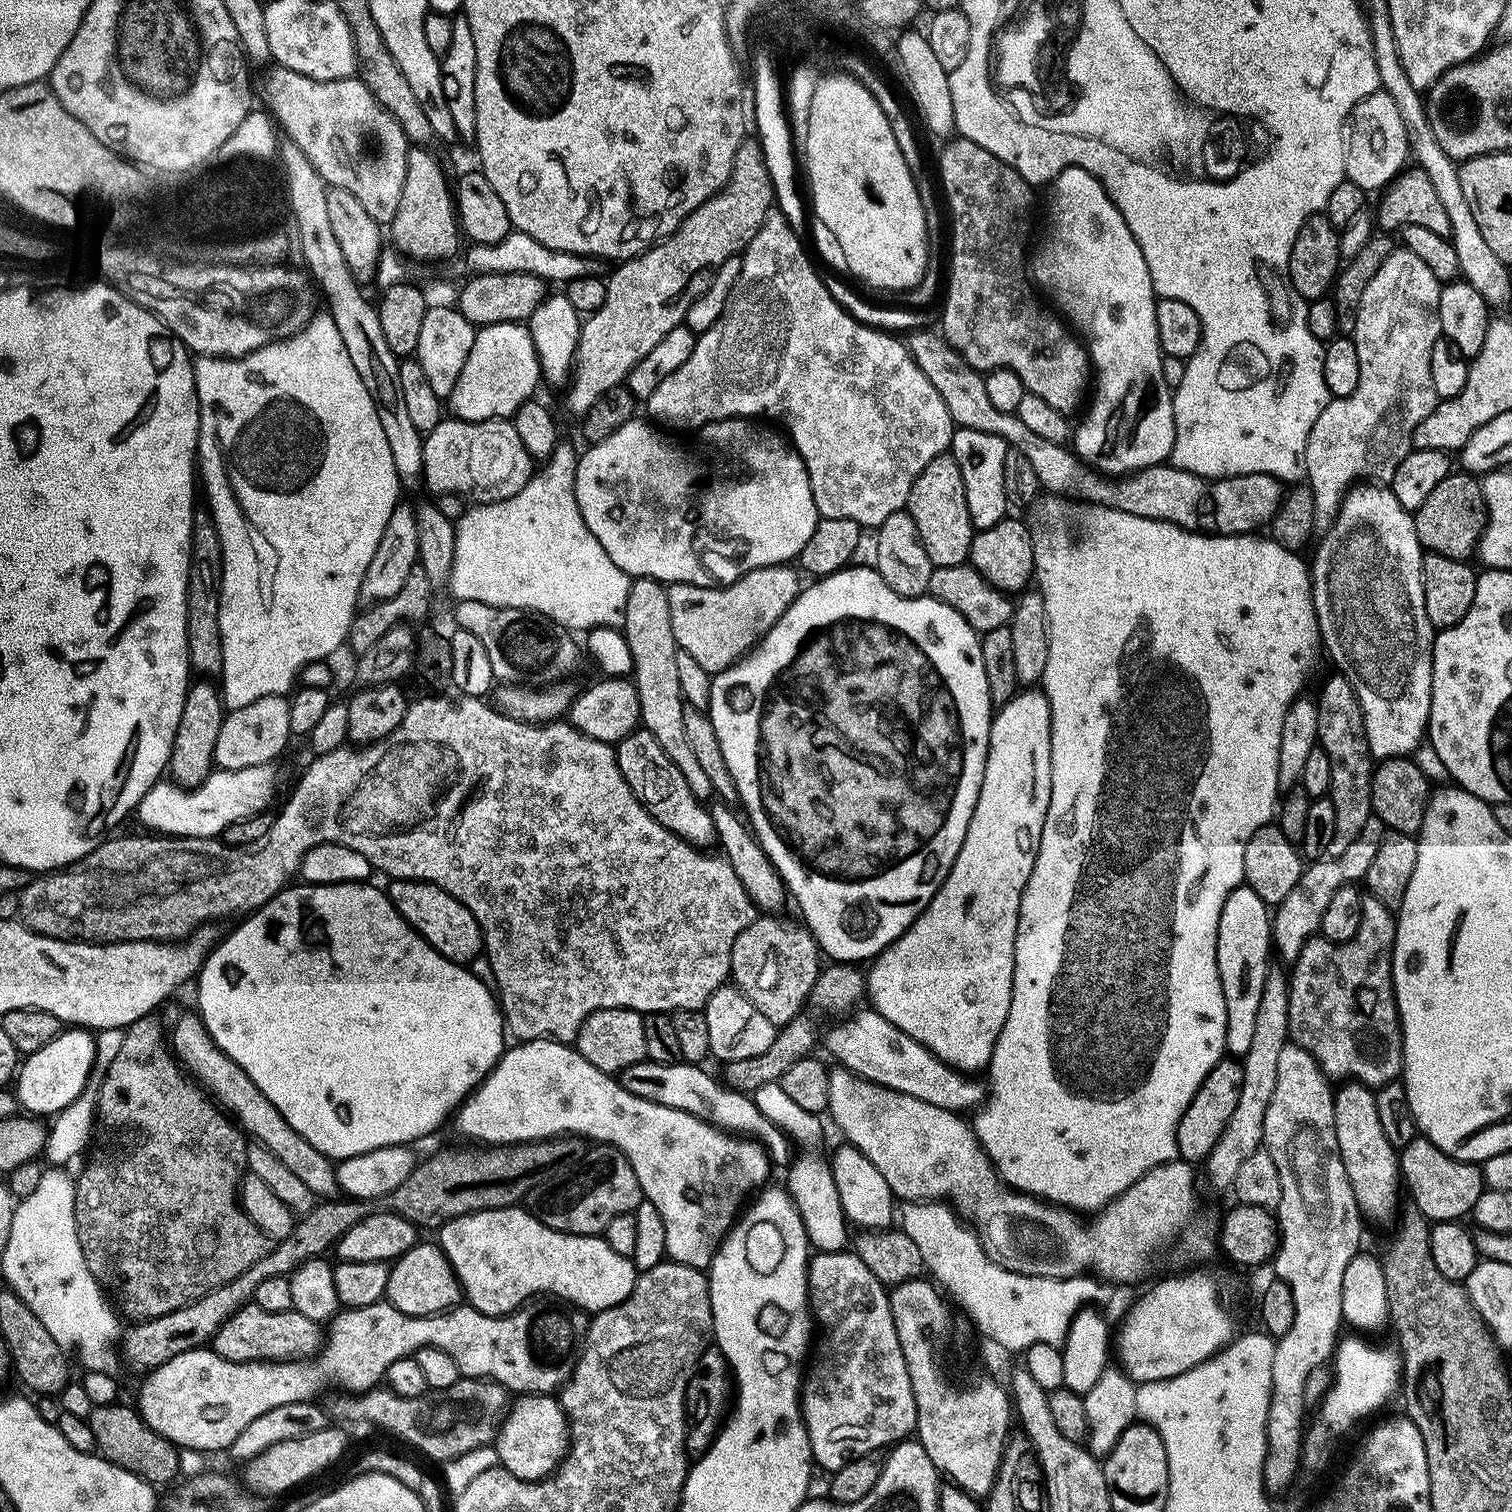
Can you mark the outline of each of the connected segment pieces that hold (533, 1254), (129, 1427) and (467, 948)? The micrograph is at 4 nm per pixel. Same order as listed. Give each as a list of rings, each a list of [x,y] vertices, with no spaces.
[[[520,1206],[460,1217],[441,1227],[438,1233],[438,1243],[460,1280],[467,1303],[487,1316],[510,1316],[537,1298],[555,1298],[585,1314],[599,1314],[626,1302],[636,1289],[638,1273],[635,1263],[622,1258],[622,1254],[614,1254],[607,1239],[555,1232]]]
[[[124,1405],[97,1406],[88,1417],[99,1453],[105,1460],[143,1477],[154,1486],[175,1483],[181,1475],[181,1451],[176,1445],[157,1435],[133,1407],[130,1409]]]
[[[392,880],[388,885],[386,891],[393,906],[431,948],[438,950],[438,954],[465,966],[472,966],[479,956],[481,959],[485,955],[484,931],[478,926],[478,918],[474,918],[474,914],[470,914],[470,910],[462,906],[458,898],[446,894],[446,890],[433,884]]]

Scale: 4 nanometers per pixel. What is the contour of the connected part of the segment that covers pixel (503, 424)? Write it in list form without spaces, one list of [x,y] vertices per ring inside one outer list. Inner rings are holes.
[[[446,418],[438,430],[427,433],[424,456],[423,483],[436,498],[458,496],[477,505],[501,504],[514,498],[534,475],[534,457],[528,453],[515,423],[507,420],[467,424],[464,420]]]

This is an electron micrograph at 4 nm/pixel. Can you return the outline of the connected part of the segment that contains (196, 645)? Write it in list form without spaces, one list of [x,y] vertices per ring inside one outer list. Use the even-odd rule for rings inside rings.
[[[206,506],[197,507],[192,525],[191,572],[188,575],[187,630],[188,659],[193,671],[206,678],[224,673],[224,643],[221,638],[220,580],[223,576],[224,551],[215,516]]]

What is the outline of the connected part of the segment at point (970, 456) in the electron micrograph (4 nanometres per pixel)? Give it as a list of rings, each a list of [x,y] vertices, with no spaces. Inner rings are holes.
[[[956,428],[952,433],[950,455],[962,470],[962,482],[966,482],[966,502],[970,505],[970,518],[977,532],[990,530],[998,522],[1009,519],[1010,505],[1006,498],[1006,454],[1008,443],[994,434],[982,434],[982,430]]]

